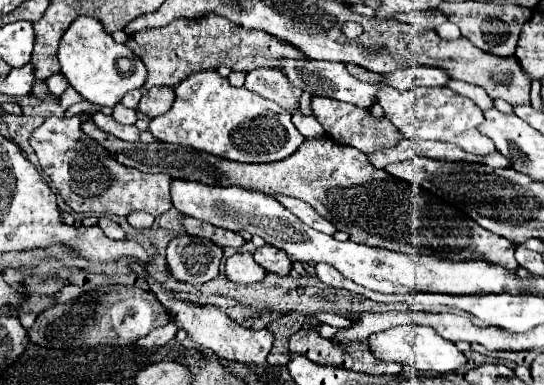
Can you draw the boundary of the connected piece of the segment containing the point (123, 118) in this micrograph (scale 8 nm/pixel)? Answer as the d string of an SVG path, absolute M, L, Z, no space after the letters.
M116 104L112 110L112 116L122 124L134 124L138 120L138 112L132 108L126 108L124 104Z

